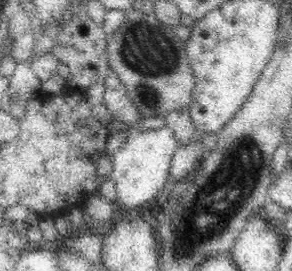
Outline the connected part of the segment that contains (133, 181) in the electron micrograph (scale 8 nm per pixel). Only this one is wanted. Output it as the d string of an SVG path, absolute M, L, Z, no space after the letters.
M167 125L162 130L131 130L128 142L110 156L113 168L108 178L116 185L115 202L118 208L142 212L154 200L162 199L173 184L170 180L170 168L178 148L179 145Z

